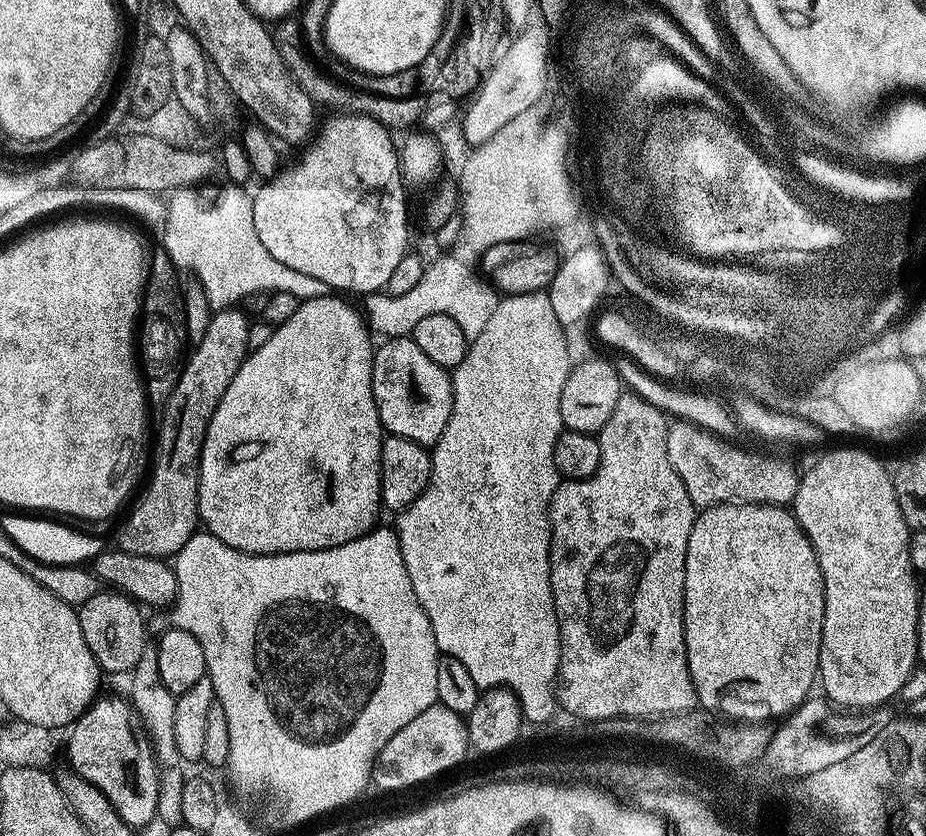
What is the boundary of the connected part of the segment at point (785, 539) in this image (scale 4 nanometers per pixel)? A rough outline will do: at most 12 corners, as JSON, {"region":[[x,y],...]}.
{"region":[[716,504],[686,546],[701,709],[787,717],[824,579],[787,507]]}

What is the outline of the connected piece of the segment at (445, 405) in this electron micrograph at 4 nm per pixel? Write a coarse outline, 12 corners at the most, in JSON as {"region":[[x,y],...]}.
{"region":[[412,340],[372,353],[380,427],[431,446],[452,413],[451,375]]}

